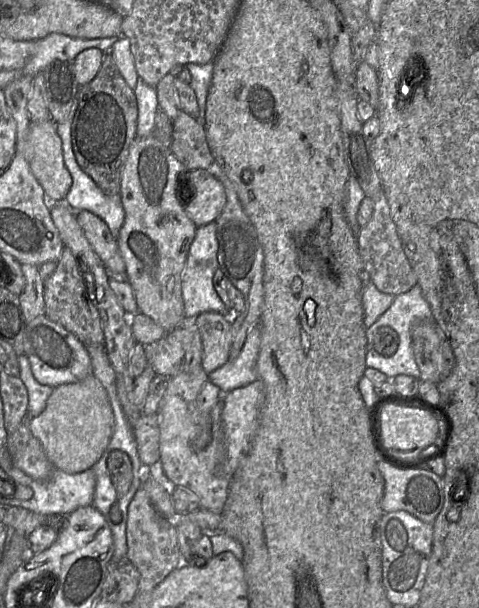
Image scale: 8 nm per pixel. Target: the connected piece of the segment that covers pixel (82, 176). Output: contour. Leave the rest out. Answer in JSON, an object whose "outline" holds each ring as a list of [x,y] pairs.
{"outline":[[[79,90],[73,100],[73,103],[71,105],[66,120],[62,123],[56,124],[57,134],[61,138],[62,142],[64,164],[72,177],[72,185],[65,197],[65,200],[68,202],[68,204],[74,211],[86,210],[100,217],[107,224],[112,235],[115,238],[117,238],[125,218],[125,212],[122,206],[120,195],[115,194],[112,196],[108,196],[104,194],[102,190],[95,184],[95,182],[86,173],[82,171],[82,169],[80,168],[75,159],[75,155],[73,152],[71,144],[71,124],[78,107],[78,101],[79,101]]]}

